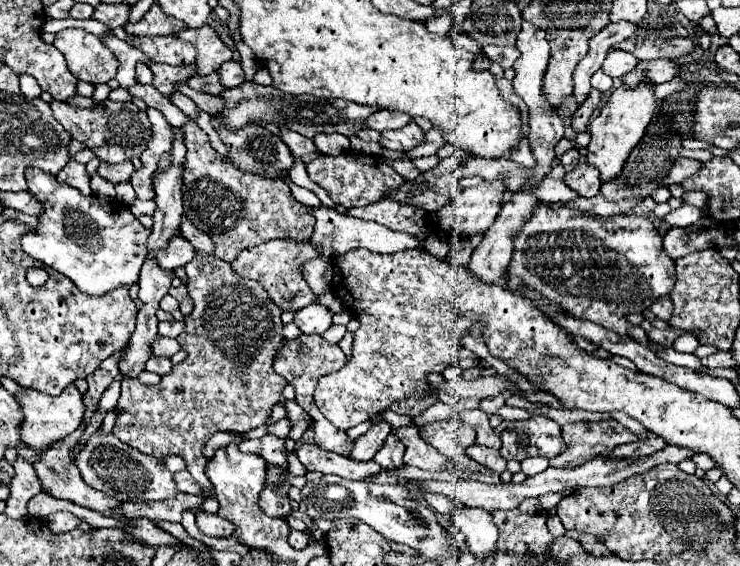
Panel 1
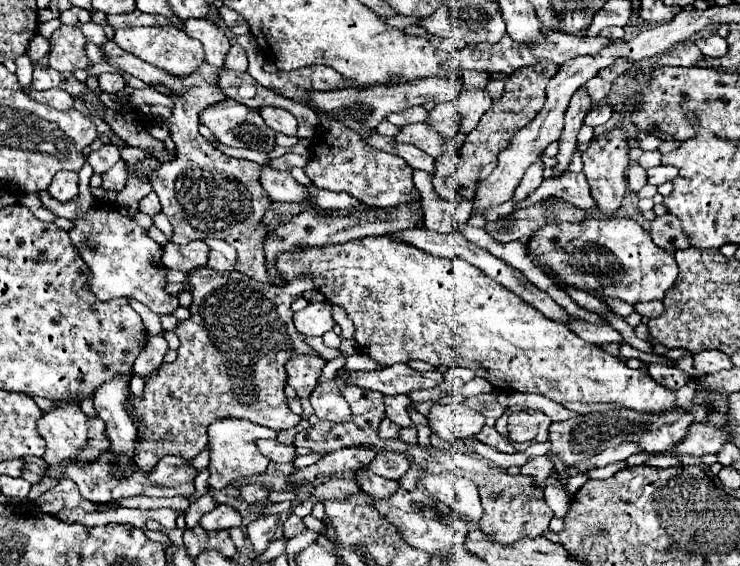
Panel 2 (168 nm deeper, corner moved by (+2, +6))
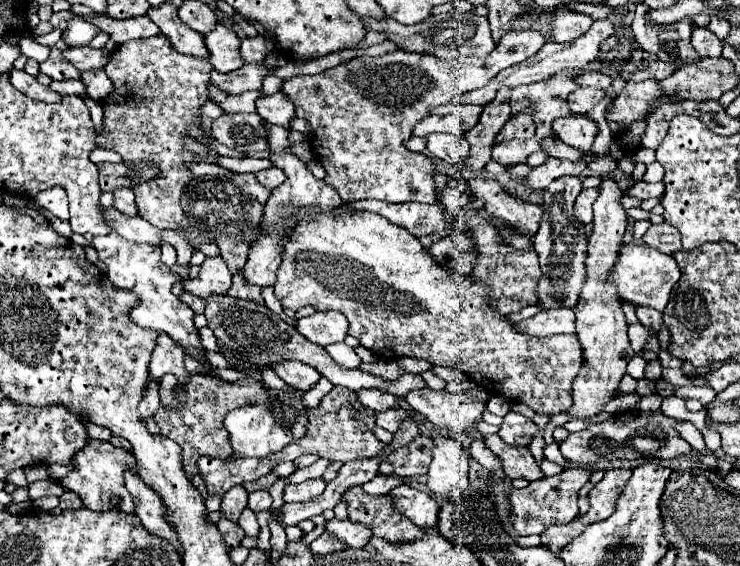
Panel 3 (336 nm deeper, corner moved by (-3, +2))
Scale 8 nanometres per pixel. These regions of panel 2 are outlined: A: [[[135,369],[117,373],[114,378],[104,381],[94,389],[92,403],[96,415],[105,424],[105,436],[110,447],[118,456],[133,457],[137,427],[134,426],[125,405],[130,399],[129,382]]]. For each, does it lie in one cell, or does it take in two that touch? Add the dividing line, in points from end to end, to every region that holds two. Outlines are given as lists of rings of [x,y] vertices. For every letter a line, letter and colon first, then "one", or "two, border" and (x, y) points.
A: one

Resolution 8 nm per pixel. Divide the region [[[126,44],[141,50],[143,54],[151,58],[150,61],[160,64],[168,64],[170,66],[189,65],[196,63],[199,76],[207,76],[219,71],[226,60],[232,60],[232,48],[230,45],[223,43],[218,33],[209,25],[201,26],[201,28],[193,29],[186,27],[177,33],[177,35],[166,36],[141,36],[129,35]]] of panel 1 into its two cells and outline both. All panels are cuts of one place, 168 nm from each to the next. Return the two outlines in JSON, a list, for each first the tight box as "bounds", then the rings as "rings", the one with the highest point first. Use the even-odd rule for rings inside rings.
[{"bounds":[176,24,233,76],"rings":[[[207,24],[197,29],[186,27],[176,36],[195,46],[199,76],[219,71],[223,62],[232,60],[233,52],[230,45],[224,44],[218,33]]]},{"bounds":[126,35,196,66],"rings":[[[129,35],[126,44],[141,50],[150,61],[170,66],[196,63],[196,49],[191,42],[183,41],[176,35],[141,36]]]}]

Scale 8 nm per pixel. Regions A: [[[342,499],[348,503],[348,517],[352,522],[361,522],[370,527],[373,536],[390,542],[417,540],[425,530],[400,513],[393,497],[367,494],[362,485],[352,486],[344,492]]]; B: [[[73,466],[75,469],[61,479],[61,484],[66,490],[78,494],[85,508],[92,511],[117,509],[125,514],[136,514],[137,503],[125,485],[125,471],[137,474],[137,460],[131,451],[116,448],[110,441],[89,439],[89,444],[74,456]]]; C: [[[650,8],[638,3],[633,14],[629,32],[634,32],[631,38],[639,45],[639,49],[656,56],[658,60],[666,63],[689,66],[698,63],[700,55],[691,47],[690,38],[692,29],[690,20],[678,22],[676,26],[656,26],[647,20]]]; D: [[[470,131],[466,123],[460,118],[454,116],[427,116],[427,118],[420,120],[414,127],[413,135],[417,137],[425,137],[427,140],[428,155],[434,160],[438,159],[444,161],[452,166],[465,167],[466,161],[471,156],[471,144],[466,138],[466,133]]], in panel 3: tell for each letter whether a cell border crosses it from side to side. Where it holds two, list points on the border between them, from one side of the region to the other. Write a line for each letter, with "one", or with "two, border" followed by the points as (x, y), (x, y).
A: one
B: one
C: one
D: two, border (465, 135), (432, 132), (425, 137)

